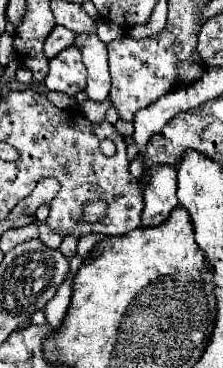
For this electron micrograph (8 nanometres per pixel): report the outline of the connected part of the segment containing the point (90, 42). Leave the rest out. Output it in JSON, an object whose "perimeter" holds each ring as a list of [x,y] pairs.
{"perimeter":[[[78,35],[74,45],[80,49],[88,69],[86,95],[92,101],[104,101],[110,91],[110,73],[106,59],[106,45],[96,35]]]}

